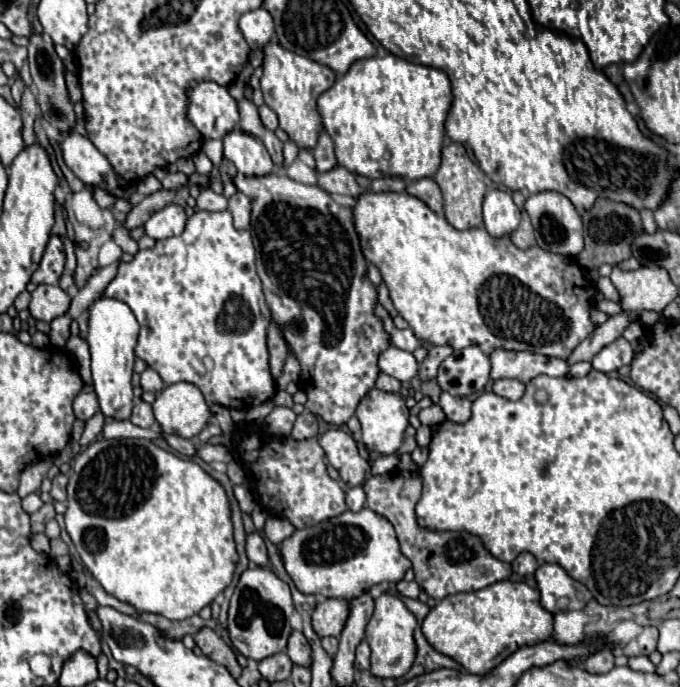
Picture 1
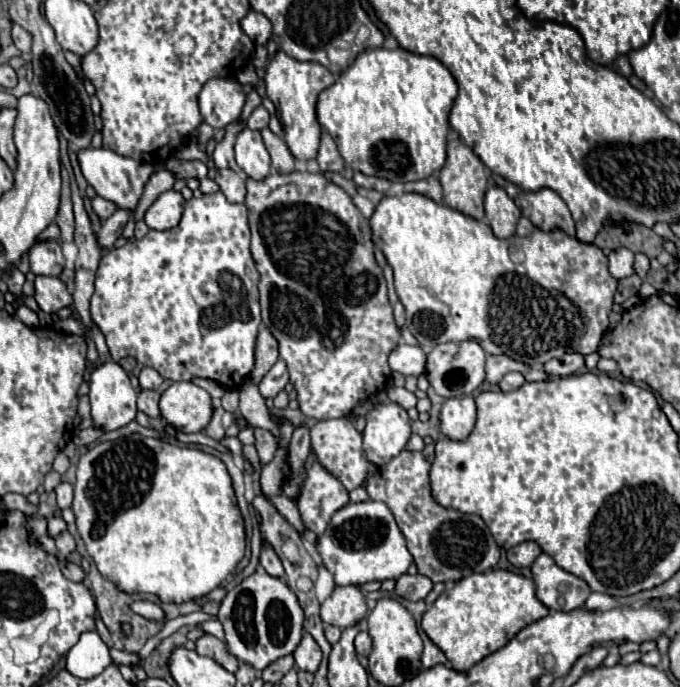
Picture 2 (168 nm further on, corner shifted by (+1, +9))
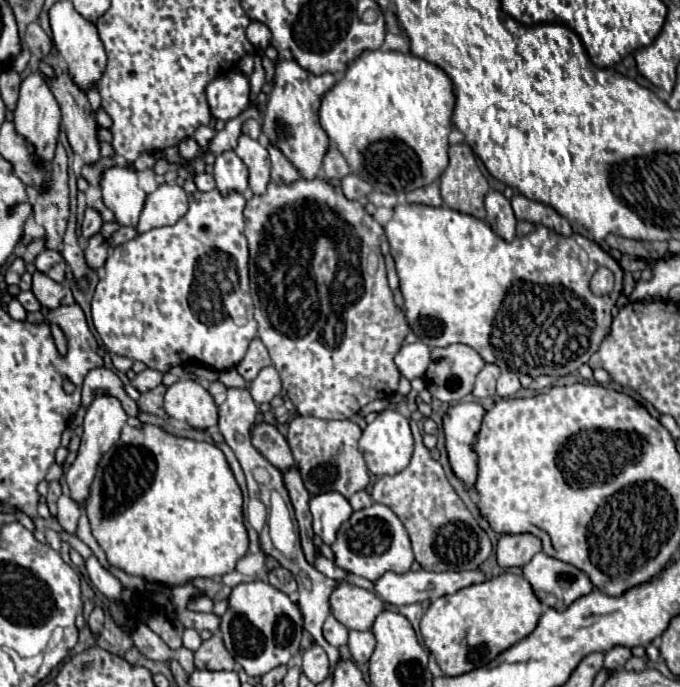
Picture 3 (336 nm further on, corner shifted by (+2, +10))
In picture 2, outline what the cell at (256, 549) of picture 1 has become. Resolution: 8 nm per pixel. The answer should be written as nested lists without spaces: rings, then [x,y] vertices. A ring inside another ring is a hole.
[[[269,544],[261,546],[261,566],[265,568],[265,572],[269,576],[285,580],[285,570],[281,566],[281,560],[279,560],[279,556],[273,552],[273,548]]]

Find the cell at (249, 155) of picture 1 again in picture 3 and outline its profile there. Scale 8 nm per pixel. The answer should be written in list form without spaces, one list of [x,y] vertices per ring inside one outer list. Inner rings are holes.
[[[240,135],[238,139],[238,147],[236,147],[236,155],[244,161],[244,165],[250,171],[250,189],[254,195],[264,193],[266,185],[270,181],[270,159],[268,159],[268,151],[266,147],[246,135]]]

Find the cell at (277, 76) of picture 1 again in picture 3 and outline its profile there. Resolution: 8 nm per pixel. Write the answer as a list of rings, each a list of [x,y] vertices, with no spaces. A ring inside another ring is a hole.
[[[276,59],[274,65],[274,89],[268,97],[268,107],[262,117],[264,137],[290,159],[302,177],[316,177],[328,149],[328,135],[318,123],[318,107],[322,95],[336,83],[336,77],[332,73],[314,75],[300,67],[294,59]]]

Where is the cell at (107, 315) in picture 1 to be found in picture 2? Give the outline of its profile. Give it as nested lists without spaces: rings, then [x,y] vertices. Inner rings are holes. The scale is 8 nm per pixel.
[[[115,362],[99,364],[91,374],[89,398],[93,426],[103,432],[113,432],[135,420],[137,392],[129,382],[127,372]]]

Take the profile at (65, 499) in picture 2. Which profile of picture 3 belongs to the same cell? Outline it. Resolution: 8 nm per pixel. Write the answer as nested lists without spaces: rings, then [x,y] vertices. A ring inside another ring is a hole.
[[[60,495],[56,517],[58,517],[58,523],[62,525],[62,529],[68,533],[74,533],[80,515],[82,515],[80,505],[70,495]]]

